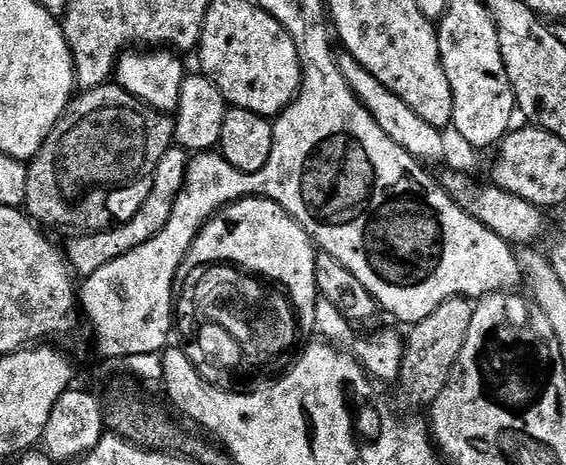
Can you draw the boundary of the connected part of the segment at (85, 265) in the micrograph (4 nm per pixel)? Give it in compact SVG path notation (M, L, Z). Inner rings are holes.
M173 145L169 147L168 152L162 157L162 161L156 168L160 170L160 179L152 176L153 188L150 189L150 195L146 198L145 203L128 223L113 225L106 231L97 231L95 233L80 233L68 243L66 246L66 258L75 274L80 277L87 277L96 270L101 269L102 265L107 265L115 258L122 257L123 254L130 253L136 246L150 241L160 232L170 219L171 213L168 207L174 209L175 199L178 198L180 192L185 190L185 171L188 168L190 155L183 147Z

